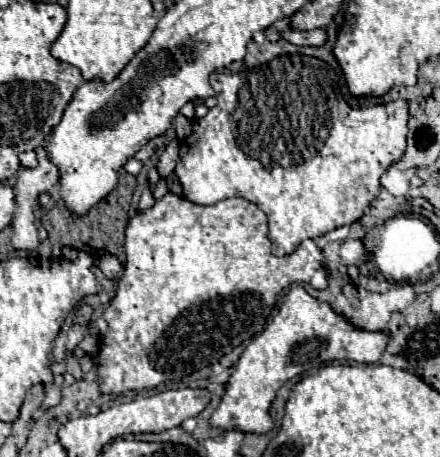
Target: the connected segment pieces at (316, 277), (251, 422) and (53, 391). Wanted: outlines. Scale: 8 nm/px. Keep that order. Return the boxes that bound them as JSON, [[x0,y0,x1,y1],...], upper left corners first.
[[94,194,328,394],[210,284,388,436],[42,384,60,408]]

